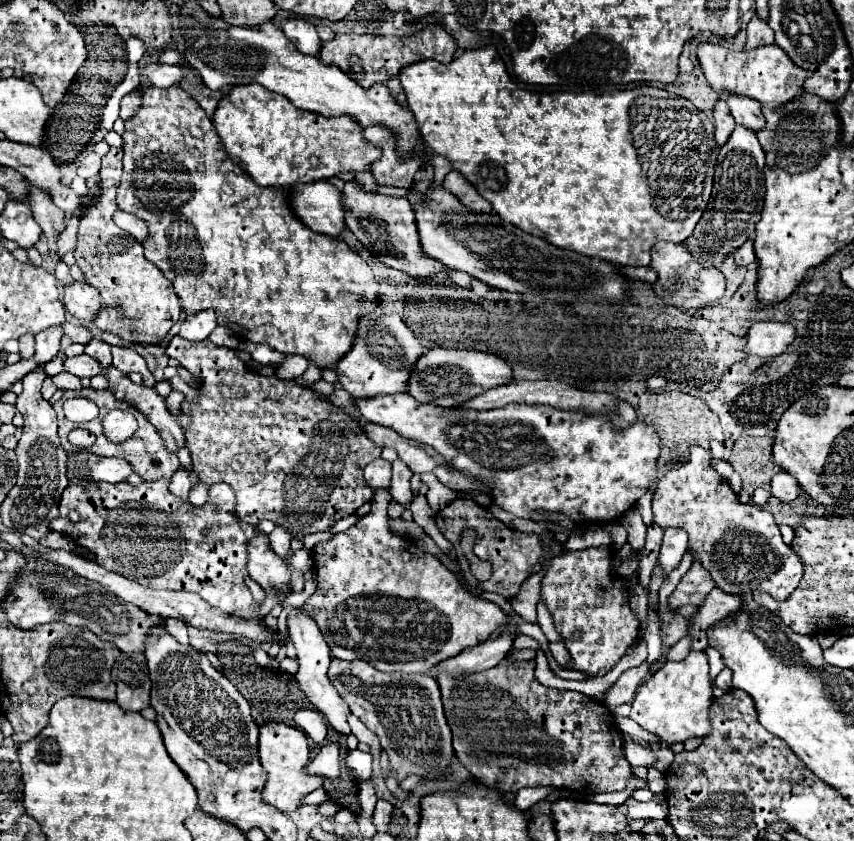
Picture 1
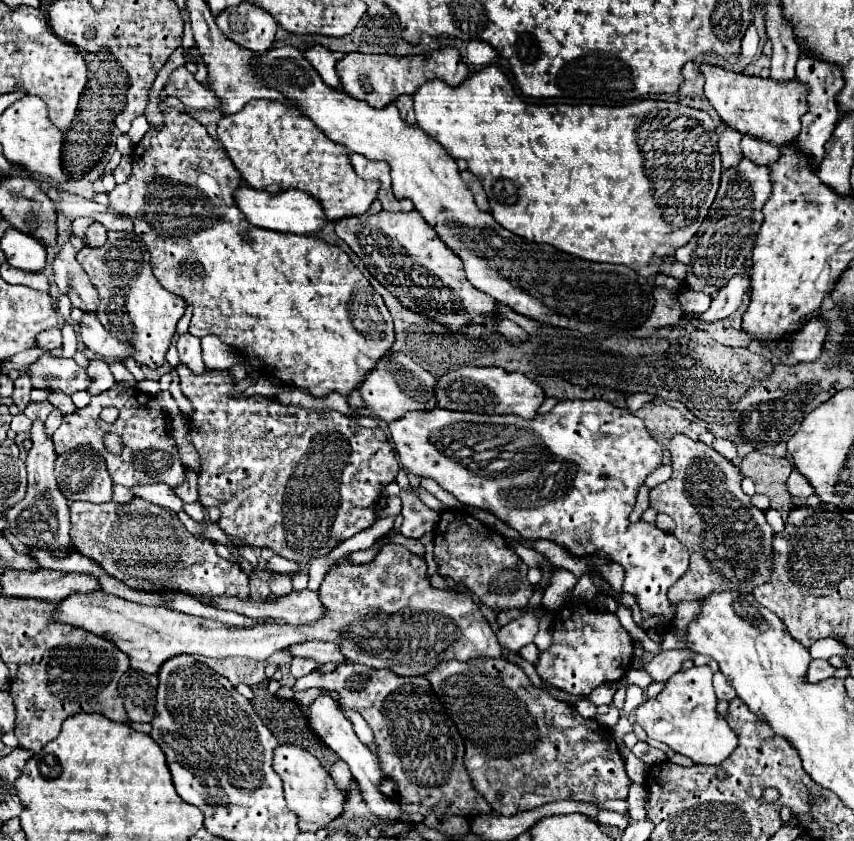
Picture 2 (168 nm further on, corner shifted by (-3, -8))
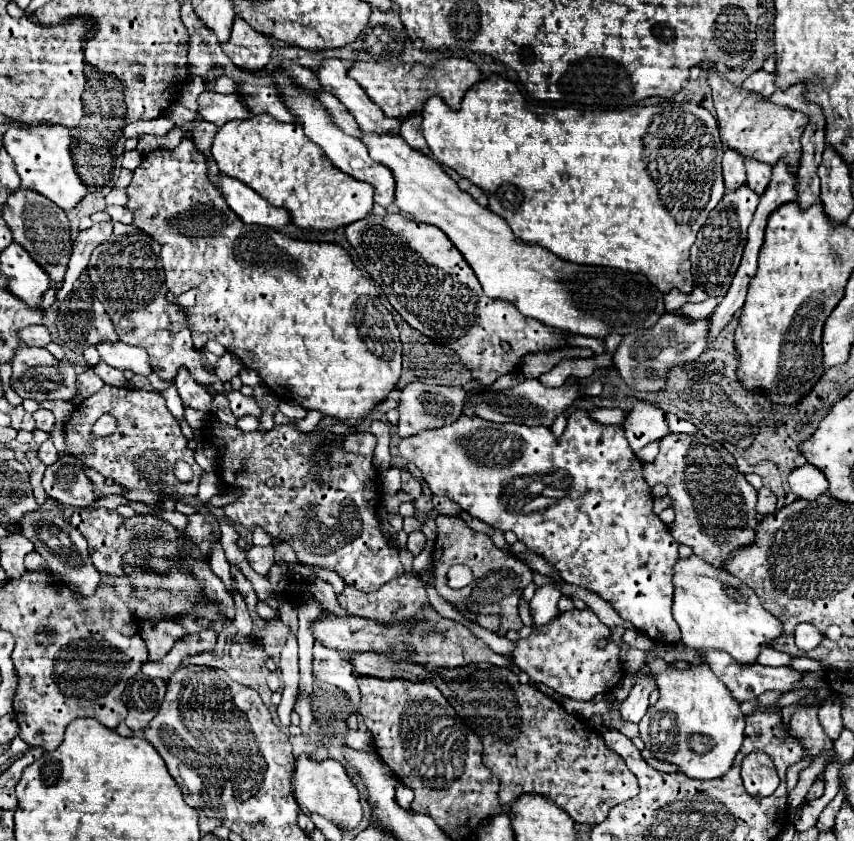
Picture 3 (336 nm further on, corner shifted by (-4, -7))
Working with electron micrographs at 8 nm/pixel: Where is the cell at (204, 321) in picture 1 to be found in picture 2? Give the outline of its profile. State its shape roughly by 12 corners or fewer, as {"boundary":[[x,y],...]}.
{"boundary":[[186,332],[176,348],[192,372],[202,374],[202,340]]}

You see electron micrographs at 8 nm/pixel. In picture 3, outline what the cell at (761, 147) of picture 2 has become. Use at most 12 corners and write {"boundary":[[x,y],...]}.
{"boundary":[[745,159],[747,187],[763,195],[771,181],[771,167]]}

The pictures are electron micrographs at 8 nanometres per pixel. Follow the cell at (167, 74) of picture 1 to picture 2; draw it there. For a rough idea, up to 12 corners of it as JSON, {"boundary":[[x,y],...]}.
{"boundary":[[184,66],[164,90],[186,108],[218,108],[218,98]]}

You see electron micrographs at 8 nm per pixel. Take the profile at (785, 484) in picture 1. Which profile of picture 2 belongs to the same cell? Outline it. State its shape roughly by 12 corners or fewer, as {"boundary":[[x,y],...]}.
{"boundary":[[796,470],[788,476],[786,488],[792,496],[810,498],[814,490]]}

